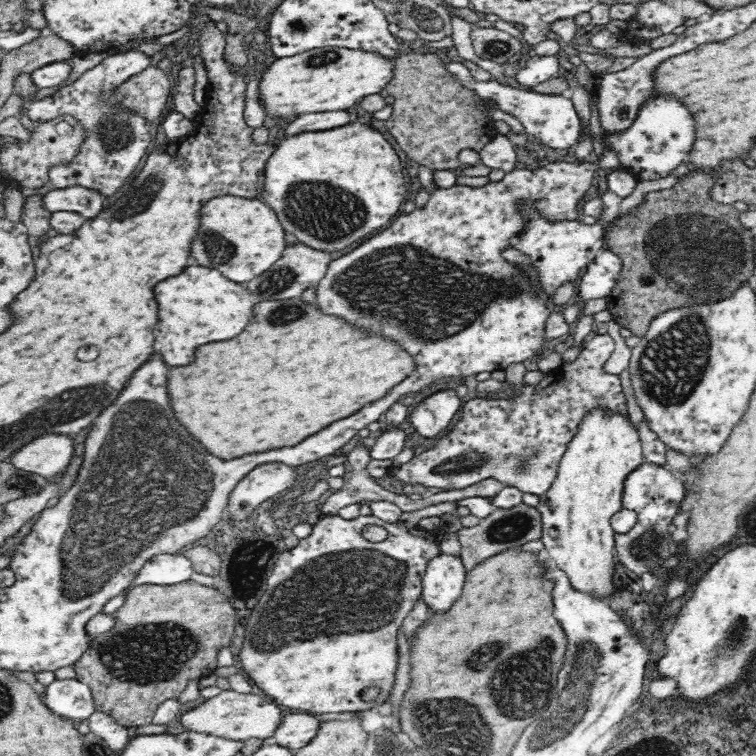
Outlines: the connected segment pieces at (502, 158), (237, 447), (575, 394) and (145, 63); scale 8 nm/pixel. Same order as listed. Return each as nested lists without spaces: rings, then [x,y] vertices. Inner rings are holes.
[[[496,135],[481,151],[480,162],[486,166],[502,171],[504,174],[516,169],[516,150],[514,141],[509,135]]]
[[[302,297],[286,299],[286,300],[267,300],[260,302],[254,306],[254,316],[252,316],[252,324],[246,326],[246,330],[242,334],[238,334],[232,340],[224,340],[224,342],[210,342],[202,348],[198,348],[198,356],[196,362],[186,366],[186,368],[172,368],[170,370],[170,394],[172,394],[172,406],[176,410],[176,416],[188,426],[188,430],[216,456],[222,456],[224,460],[230,460],[234,456],[242,456],[246,452],[262,452],[266,448],[280,448],[280,446],[290,446],[290,444],[298,444],[302,442],[306,436],[312,436],[314,432],[320,432],[322,428],[330,426],[336,420],[342,420],[346,416],[352,416],[354,412],[362,410],[364,406],[384,398],[394,386],[398,386],[402,380],[406,380],[408,376],[418,368],[414,356],[398,342],[376,334],[372,330],[366,330],[362,326],[350,324],[346,318],[342,316],[330,316],[324,314],[320,310],[318,304],[310,304],[304,302]]]
[[[597,333],[588,342],[583,342],[574,360],[563,360],[560,366],[544,374],[538,384],[523,382],[522,388],[507,398],[488,399],[474,396],[464,404],[462,416],[448,436],[440,440],[433,449],[418,456],[414,455],[408,464],[395,472],[398,483],[450,490],[468,488],[492,478],[500,481],[505,487],[518,488],[524,497],[546,496],[546,492],[550,491],[552,483],[556,480],[562,458],[568,452],[570,442],[578,436],[586,415],[592,411],[608,411],[629,420],[627,396],[620,375],[605,369],[614,349],[615,342],[609,333]]]
[[[140,51],[110,54],[101,63],[86,70],[72,84],[58,88],[52,94],[36,98],[28,106],[28,118],[39,125],[62,117],[76,119],[82,127],[82,142],[73,158],[50,166],[48,180],[55,189],[81,184],[95,188],[104,196],[112,196],[142,160],[150,146],[148,120],[141,112],[132,110],[119,102],[122,88],[150,66],[150,57]]]

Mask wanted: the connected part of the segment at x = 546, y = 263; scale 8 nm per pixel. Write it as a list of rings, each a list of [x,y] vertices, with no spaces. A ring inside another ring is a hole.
[[[536,213],[531,216],[529,229],[515,242],[515,248],[531,257],[533,266],[539,272],[540,286],[546,295],[554,293],[565,281],[574,281],[580,270],[586,268],[602,251],[602,227],[599,223],[584,224],[581,222],[560,222],[549,224]]]

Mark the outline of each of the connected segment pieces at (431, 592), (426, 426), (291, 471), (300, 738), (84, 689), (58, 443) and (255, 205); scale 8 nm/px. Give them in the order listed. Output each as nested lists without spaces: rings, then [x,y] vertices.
[[[440,555],[430,562],[423,576],[421,599],[430,615],[442,616],[452,610],[462,594],[466,571],[459,557]]]
[[[449,387],[420,401],[410,414],[410,422],[418,436],[432,440],[450,428],[460,406],[460,398],[453,387]]]
[[[276,462],[256,467],[238,483],[225,516],[230,514],[232,518],[244,520],[255,507],[260,504],[269,505],[271,497],[291,489],[296,484],[298,470],[300,468],[296,466]]]
[[[291,711],[284,717],[271,741],[296,751],[304,748],[317,737],[322,723],[314,713],[292,714]]]
[[[55,679],[46,684],[42,703],[63,719],[90,720],[96,704],[90,687],[76,679]]]
[[[46,433],[19,446],[6,461],[16,469],[36,473],[47,479],[56,479],[62,478],[74,456],[74,436]]]
[[[226,195],[212,200],[202,212],[202,234],[194,239],[193,264],[216,268],[226,278],[245,283],[274,266],[282,258],[286,247],[286,231],[276,212],[260,198]]]

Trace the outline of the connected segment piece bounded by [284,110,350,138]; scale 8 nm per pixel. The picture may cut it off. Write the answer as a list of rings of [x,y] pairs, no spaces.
[[[335,110],[330,112],[313,112],[295,118],[292,124],[286,128],[286,138],[292,138],[302,132],[324,132],[332,128],[346,126],[350,122],[348,111]]]

